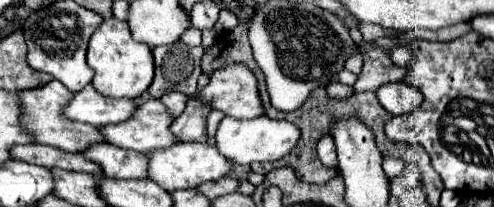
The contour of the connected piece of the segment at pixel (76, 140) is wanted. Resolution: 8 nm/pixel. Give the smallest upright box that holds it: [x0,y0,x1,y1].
[17,81,105,151]

